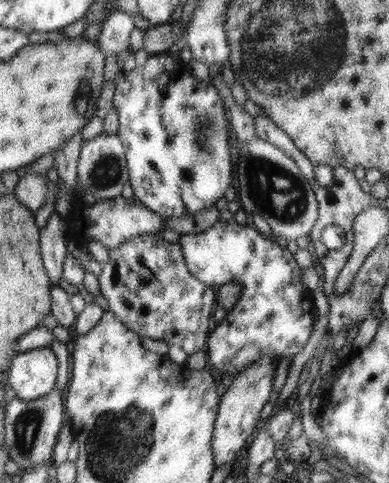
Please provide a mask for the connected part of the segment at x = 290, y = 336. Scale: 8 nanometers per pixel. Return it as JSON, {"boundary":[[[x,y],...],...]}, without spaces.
{"boundary":[[[217,221],[203,232],[181,234],[177,241],[184,251],[189,271],[202,283],[207,283],[209,287],[219,287],[225,283],[239,283],[242,286],[236,305],[209,335],[208,365],[217,377],[225,373],[232,377],[238,376],[251,363],[259,361],[265,353],[275,353],[276,359],[281,361],[284,357],[295,356],[302,351],[312,335],[316,309],[312,309],[312,293],[305,287],[302,270],[289,250],[283,249],[272,236],[234,221]]]}

